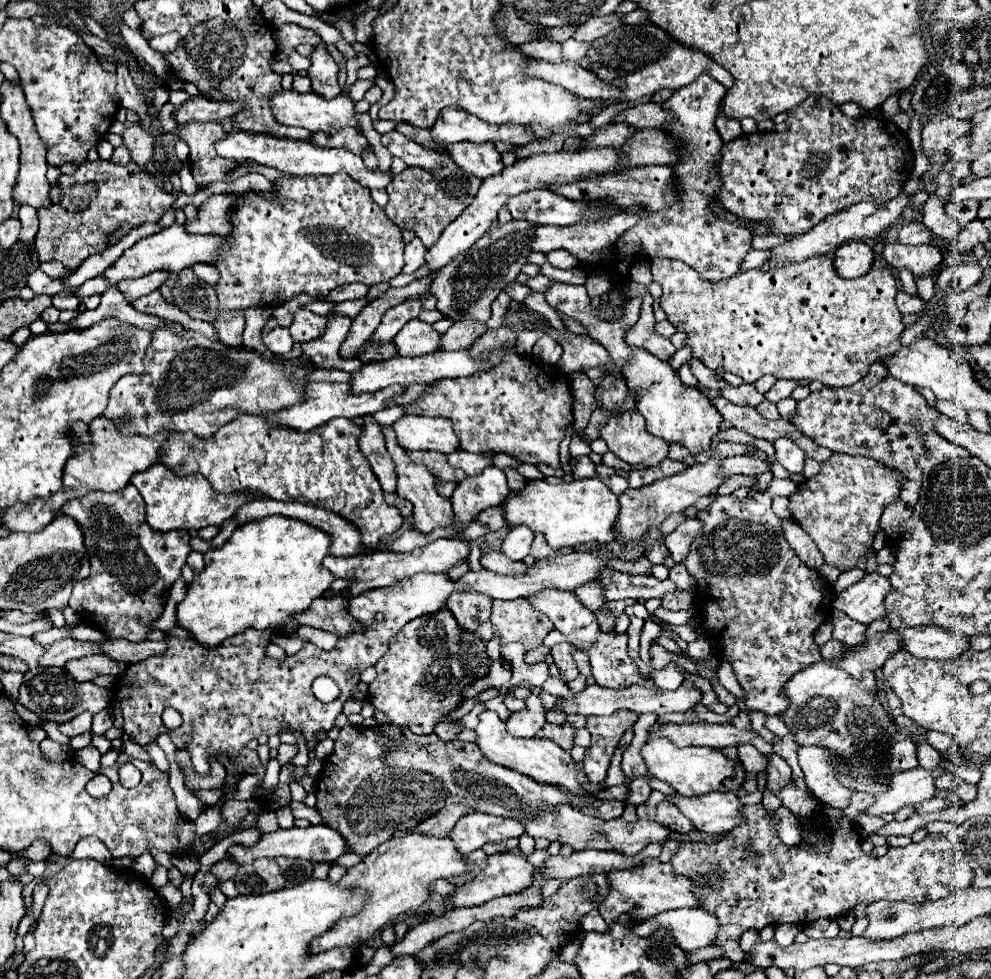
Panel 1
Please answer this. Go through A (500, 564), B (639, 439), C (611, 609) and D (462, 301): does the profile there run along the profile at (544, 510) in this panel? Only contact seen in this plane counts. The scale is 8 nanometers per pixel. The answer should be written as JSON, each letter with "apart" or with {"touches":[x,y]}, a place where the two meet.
{"A":"apart","B":"apart","C":"apart","D":"apart"}

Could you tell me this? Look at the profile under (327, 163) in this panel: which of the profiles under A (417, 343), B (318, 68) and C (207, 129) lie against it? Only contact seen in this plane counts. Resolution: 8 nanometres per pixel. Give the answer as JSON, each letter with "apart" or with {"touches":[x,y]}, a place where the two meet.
{"A":"apart","B":"apart","C":{"touches":[221,155]}}

